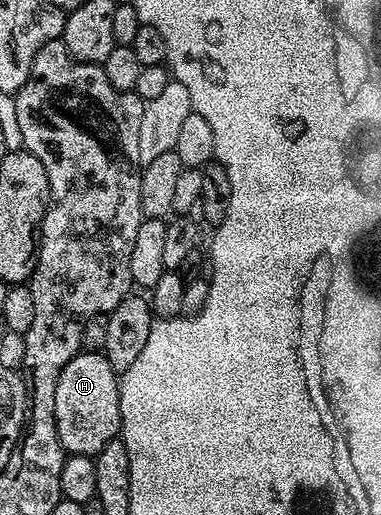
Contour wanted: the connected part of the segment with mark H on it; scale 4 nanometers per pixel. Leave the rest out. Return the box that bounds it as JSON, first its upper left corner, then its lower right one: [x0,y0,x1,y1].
[56,349,122,455]

